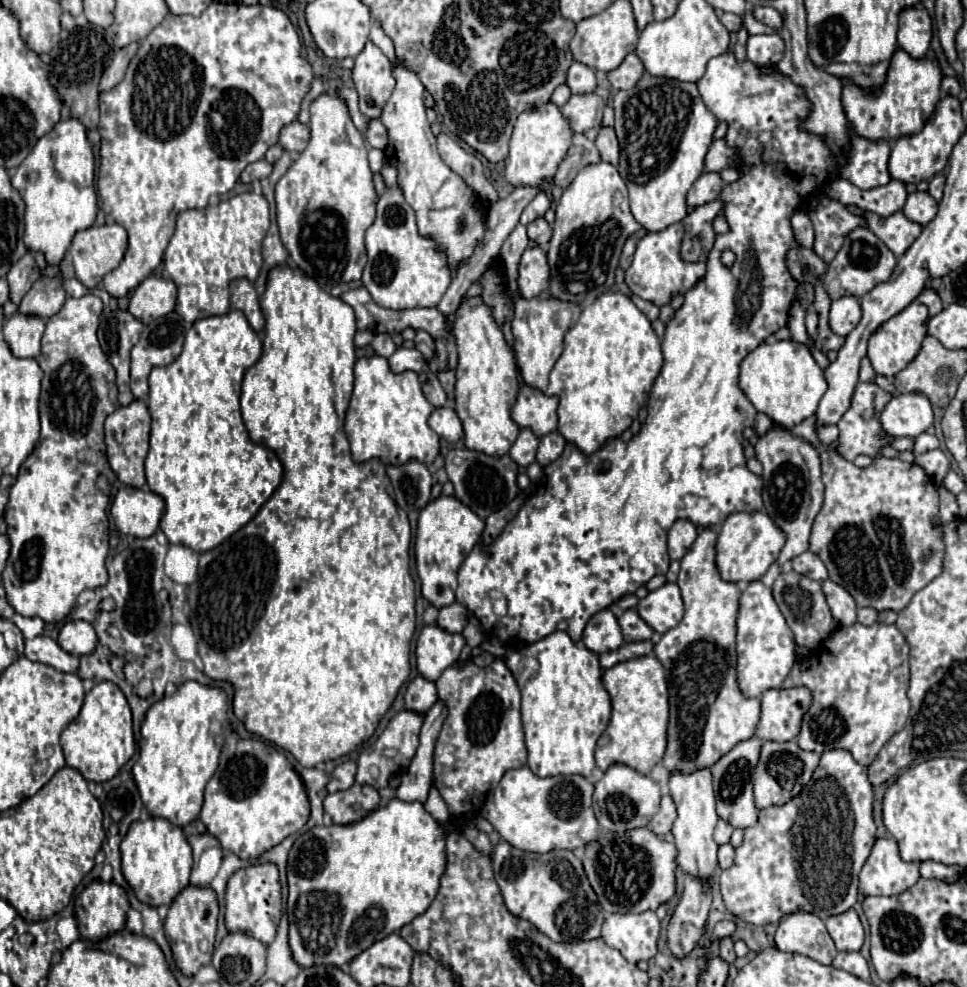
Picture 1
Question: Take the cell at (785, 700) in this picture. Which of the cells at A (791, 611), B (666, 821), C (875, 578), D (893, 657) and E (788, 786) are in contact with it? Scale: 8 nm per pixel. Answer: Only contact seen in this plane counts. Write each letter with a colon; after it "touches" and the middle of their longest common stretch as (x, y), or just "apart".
A: apart
B: apart
C: apart
D: touches (807, 709)
E: touches (779, 741)

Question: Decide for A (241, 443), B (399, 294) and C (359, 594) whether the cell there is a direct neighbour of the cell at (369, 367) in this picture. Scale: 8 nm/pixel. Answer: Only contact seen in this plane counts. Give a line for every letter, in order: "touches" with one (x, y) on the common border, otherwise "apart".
A: apart
B: apart
C: touches (345, 429)

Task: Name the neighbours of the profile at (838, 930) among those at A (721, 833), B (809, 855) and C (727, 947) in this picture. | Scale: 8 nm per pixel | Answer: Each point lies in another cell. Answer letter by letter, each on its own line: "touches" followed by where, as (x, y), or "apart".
A: apart
B: touches (838, 914)
C: apart

